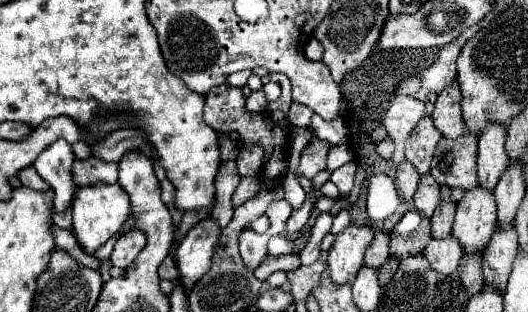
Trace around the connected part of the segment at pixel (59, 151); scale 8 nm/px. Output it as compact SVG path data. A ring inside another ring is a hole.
M59 139L47 147L47 151L43 151L33 165L37 173L41 173L41 177L51 185L55 193L53 207L57 213L71 209L71 199L75 195L75 183L71 179L73 161L75 155L71 151L71 145L65 139Z

